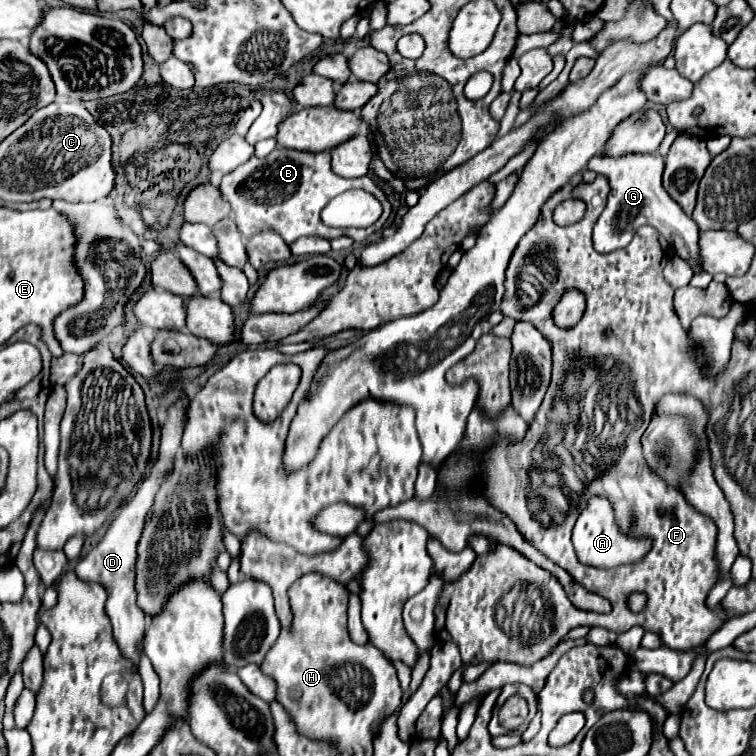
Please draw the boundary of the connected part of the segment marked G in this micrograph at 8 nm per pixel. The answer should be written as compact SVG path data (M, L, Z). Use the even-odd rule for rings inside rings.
M629 154L621 158L607 158L607 156L593 156L587 164L587 170L603 174L609 178L611 194L609 202L599 216L595 230L593 230L593 246L597 252L611 252L617 248L625 248L631 238L635 236L639 226L651 224L667 240L674 251L691 266L695 272L703 272L699 260L699 228L691 216L683 212L683 208L665 192L661 184L663 174L663 158L653 154Z

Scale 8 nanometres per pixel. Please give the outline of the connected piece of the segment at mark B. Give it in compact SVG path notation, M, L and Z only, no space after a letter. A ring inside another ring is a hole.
M275 148L269 156L257 158L253 156L249 162L241 164L233 172L225 174L219 190L223 198L231 204L233 210L233 220L243 236L243 240L249 240L249 236L255 236L263 230L275 230L287 244L293 244L301 236L321 236L327 240L333 240L337 236L351 236L355 242L363 242L371 238L375 232L379 232L389 214L391 214L391 202L387 194L369 178L341 178L331 170L331 154L329 152L299 152L293 148ZM349 188L363 188L371 194L377 196L377 200L383 204L383 214L381 218L369 226L369 228L331 228L321 222L321 210L329 204L329 200ZM277 194L291 194L283 200L275 200Z

